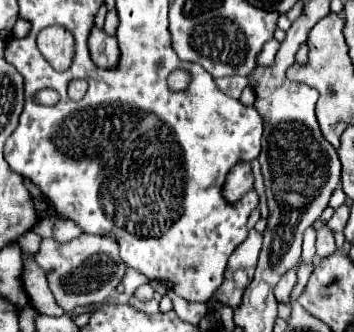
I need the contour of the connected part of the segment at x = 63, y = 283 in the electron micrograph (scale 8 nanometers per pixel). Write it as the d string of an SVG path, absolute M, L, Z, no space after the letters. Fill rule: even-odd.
M83 233L69 243L43 239L37 253L37 265L45 271L49 289L65 313L71 313L75 307L103 303L123 281L123 259L119 257L119 245L113 237L103 235Z

